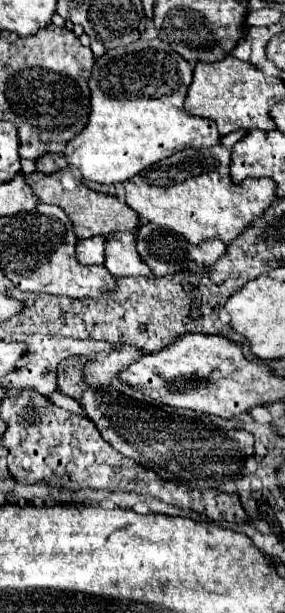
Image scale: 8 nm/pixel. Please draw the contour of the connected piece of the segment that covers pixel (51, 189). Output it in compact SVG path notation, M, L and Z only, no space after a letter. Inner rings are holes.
M63 168L53 174L43 174L43 172L33 172L27 174L27 184L35 190L37 198L43 204L55 204L65 210L65 214L73 220L75 234L79 238L91 238L93 234L111 234L111 232L121 232L121 230L137 230L141 226L139 214L135 214L125 202L121 202L117 196L111 194L101 194L89 190L79 178L75 178L69 168Z

